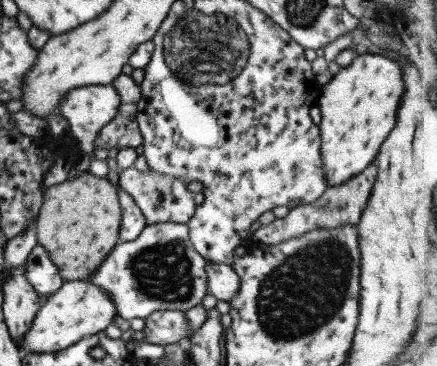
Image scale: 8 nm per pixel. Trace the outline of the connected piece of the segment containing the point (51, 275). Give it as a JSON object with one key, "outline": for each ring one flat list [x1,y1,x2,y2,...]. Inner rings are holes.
{"outline":[[36,245,29,252,24,267,26,267,26,280,39,295,51,295,63,283,57,268,40,245]]}

